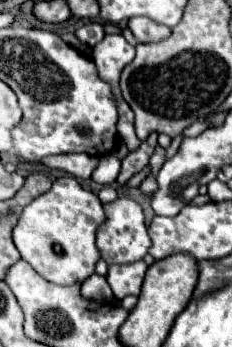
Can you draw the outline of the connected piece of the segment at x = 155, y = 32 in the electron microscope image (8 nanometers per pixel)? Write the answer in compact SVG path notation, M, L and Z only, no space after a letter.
M135 16L129 20L129 30L137 38L137 42L159 42L169 36L169 26L151 22L151 18L145 16Z

